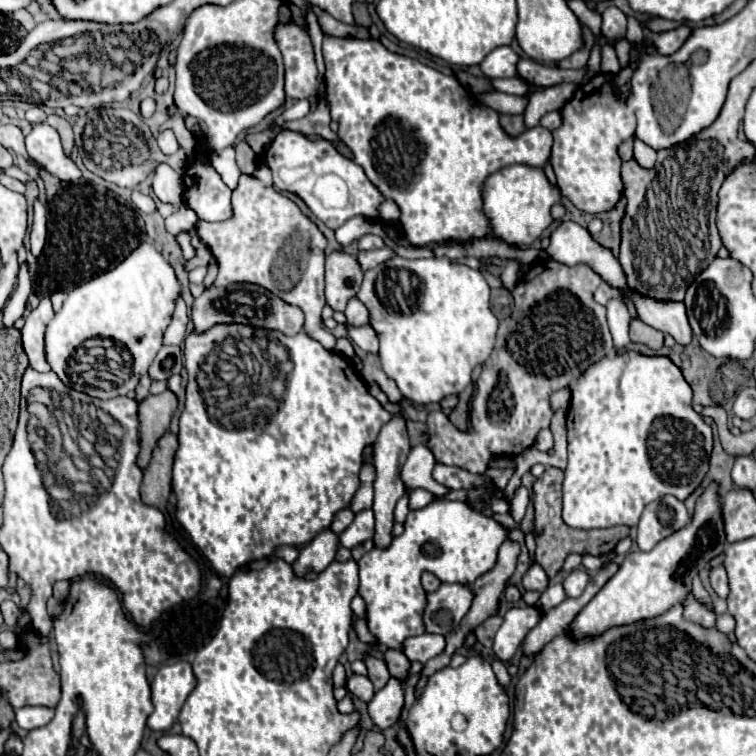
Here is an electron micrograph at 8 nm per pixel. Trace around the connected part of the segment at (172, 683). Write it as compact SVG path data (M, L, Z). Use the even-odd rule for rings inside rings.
M187 661L163 665L151 683L155 709L147 719L147 727L159 733L169 731L195 683L195 675Z

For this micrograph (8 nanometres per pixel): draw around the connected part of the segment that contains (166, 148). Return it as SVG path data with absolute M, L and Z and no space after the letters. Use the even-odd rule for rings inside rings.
M171 129L161 131L161 133L159 133L159 137L157 137L157 141L159 141L159 147L165 155L173 153L173 151L175 151L175 147L179 147L179 143L177 143L177 139L175 139L175 135L173 135L173 131L171 131Z

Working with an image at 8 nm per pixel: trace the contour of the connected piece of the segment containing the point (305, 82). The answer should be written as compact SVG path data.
M295 23L277 25L275 39L285 61L285 93L291 99L309 99L319 93L319 71L315 67L309 33Z

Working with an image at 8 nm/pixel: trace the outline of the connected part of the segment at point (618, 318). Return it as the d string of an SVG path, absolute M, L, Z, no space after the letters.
M611 299L607 303L607 321L609 321L609 329L613 335L613 345L615 345L615 353L621 353L627 349L629 345L629 321L631 315L625 307L625 303L621 299Z

